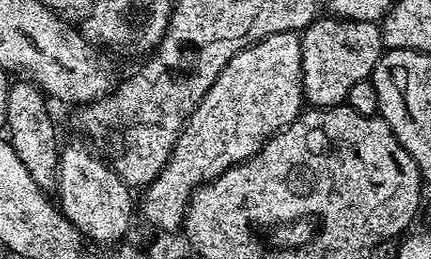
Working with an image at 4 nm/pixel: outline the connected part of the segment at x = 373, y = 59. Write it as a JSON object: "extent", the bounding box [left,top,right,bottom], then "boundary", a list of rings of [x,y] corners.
{"extent":[301,18,383,108],"boundary":[[[316,18],[301,32],[301,70],[303,95],[308,105],[337,108],[346,101],[354,84],[374,73],[383,55],[383,33],[378,23],[369,20]]]}

